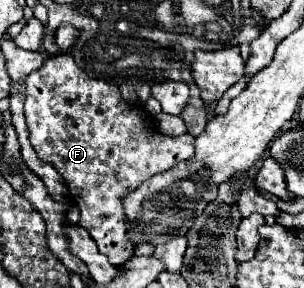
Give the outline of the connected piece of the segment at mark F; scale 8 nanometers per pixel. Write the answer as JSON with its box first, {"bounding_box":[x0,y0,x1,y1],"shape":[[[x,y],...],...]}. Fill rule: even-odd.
{"bounding_box":[24,54,194,266],"shape":[[[58,54],[44,60],[42,68],[34,70],[26,78],[26,106],[24,116],[28,124],[28,134],[34,150],[42,160],[50,162],[60,176],[64,178],[66,186],[70,188],[70,198],[80,208],[80,226],[84,226],[90,236],[96,240],[98,250],[114,264],[122,266],[134,250],[134,244],[130,238],[126,238],[126,224],[124,224],[124,208],[122,198],[136,190],[144,180],[148,180],[154,174],[162,174],[170,170],[178,162],[186,162],[194,156],[194,140],[190,134],[168,138],[158,132],[154,124],[148,122],[148,116],[144,110],[128,104],[122,100],[120,90],[116,84],[110,84],[106,80],[90,78],[86,72],[82,72],[70,54]]]}

